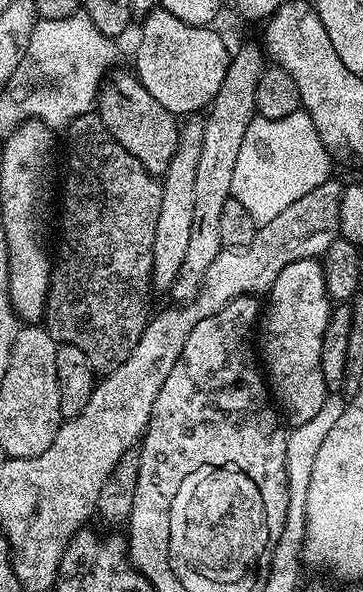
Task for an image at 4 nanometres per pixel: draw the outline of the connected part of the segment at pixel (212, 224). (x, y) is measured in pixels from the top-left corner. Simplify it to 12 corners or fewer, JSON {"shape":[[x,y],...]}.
{"shape":[[243,46],[203,118],[193,225],[176,303],[194,302],[221,244],[241,140],[265,69]]}

